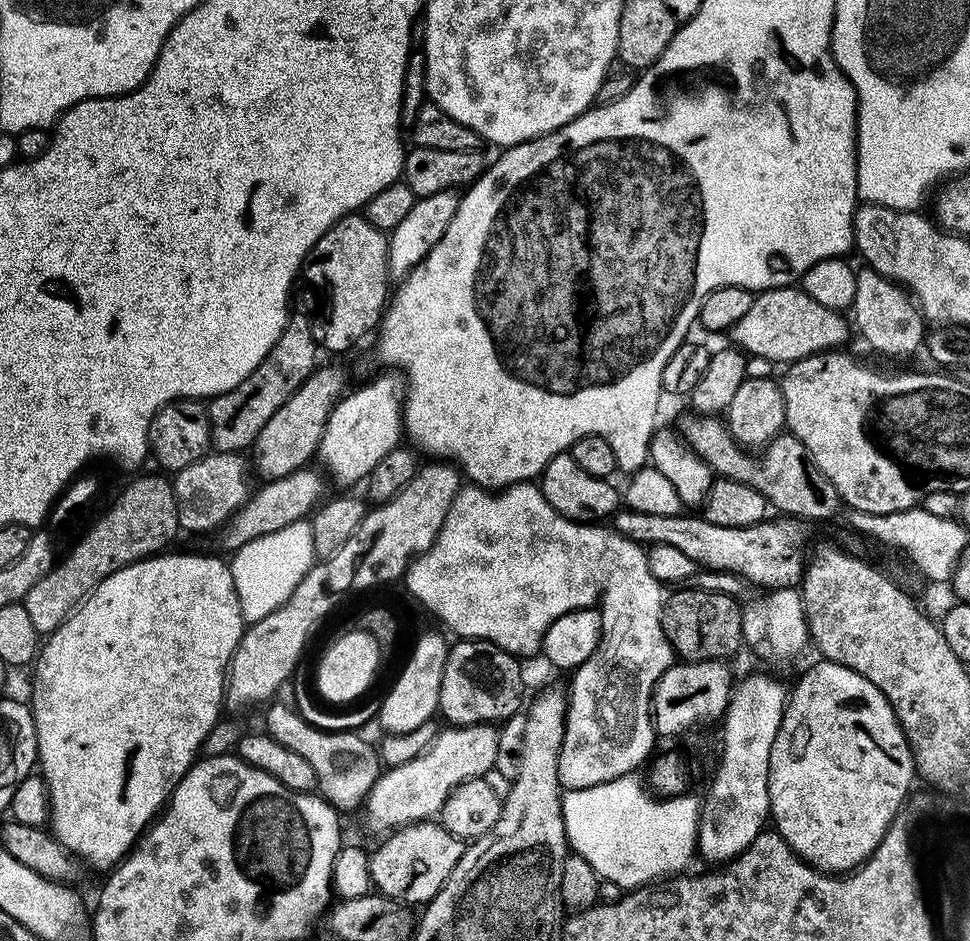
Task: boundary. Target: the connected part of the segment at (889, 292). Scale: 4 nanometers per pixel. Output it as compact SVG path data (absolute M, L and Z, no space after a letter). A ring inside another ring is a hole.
M864 266L857 271L850 316L854 321L855 331L857 328L861 338L874 351L881 352L884 356L912 356L919 348L921 351L925 343L926 321L920 305L916 303L907 288L900 287L893 280L887 280L873 268Z

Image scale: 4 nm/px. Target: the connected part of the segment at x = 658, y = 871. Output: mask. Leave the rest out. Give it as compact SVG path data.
M632 774L617 776L605 784L595 784L588 788L588 816L563 816L566 840L571 847L572 844L576 847L573 848L575 855L582 857L601 881L609 880L622 888L620 890L651 885L651 880L659 881L669 875L667 872L683 873L692 851L695 853L698 848L698 804L692 800L672 800L676 798L651 800L634 777Z

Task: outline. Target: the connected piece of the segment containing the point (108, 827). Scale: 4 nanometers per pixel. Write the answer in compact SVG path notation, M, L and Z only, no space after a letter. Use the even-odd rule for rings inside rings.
M157 554L146 560L139 560L137 564L126 566L122 570L118 570L113 576L108 576L100 585L97 586L95 592L91 593L73 611L72 615L47 637L48 640L43 641L42 647L38 652L38 659L35 661L34 669L36 668L36 681L33 682L32 700L30 699L30 707L32 710L32 717L36 723L36 746L38 749L38 764L42 770L42 776L48 781L48 799L50 801L50 832L57 840L59 840L62 847L68 849L69 852L76 858L77 861L83 862L85 860L88 864L93 864L96 868L108 868L120 863L133 848L136 847L142 833L157 819L158 813L167 805L169 795L174 787L173 781L184 775L189 768L192 767L194 761L197 759L198 753L204 744L207 735L210 734L212 728L215 727L217 721L221 719L220 708L225 703L225 683L226 673L229 669L229 664L232 656L235 654L236 648L239 646L241 638L244 636L246 625L244 623L244 616L240 612L240 599L234 590L234 578L232 577L232 569L227 563L224 564L216 556L168 556L169 554Z

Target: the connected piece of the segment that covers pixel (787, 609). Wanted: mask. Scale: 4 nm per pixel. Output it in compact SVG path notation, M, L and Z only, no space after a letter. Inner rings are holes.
M775 588L741 603L741 639L756 649L758 657L768 662L782 662L796 655L810 640L807 616L801 591L795 588Z

